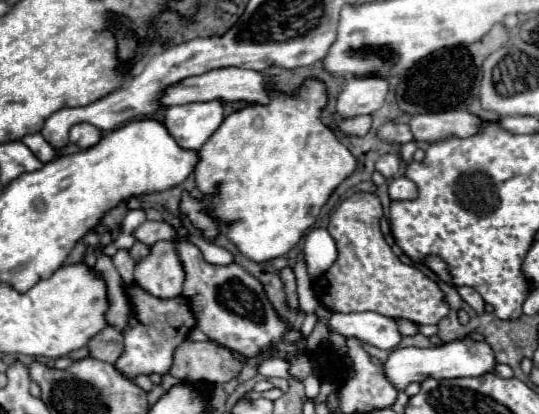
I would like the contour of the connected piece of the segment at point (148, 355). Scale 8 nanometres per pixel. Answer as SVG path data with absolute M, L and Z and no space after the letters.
M137 283L125 287L125 295L131 313L129 313L129 323L123 331L123 353L115 361L115 369L129 379L151 373L167 375L173 363L175 349L187 339L189 331L197 325L197 317L193 317L193 309L189 309L189 301L185 301L185 297L181 295L171 299L153 297Z

